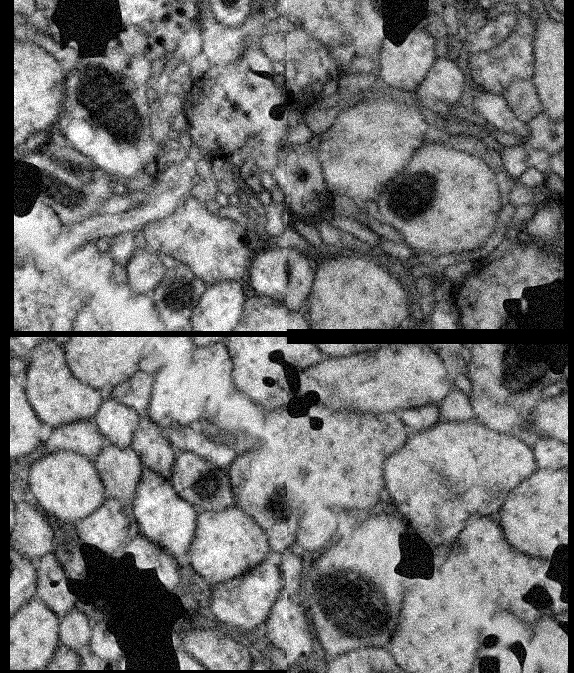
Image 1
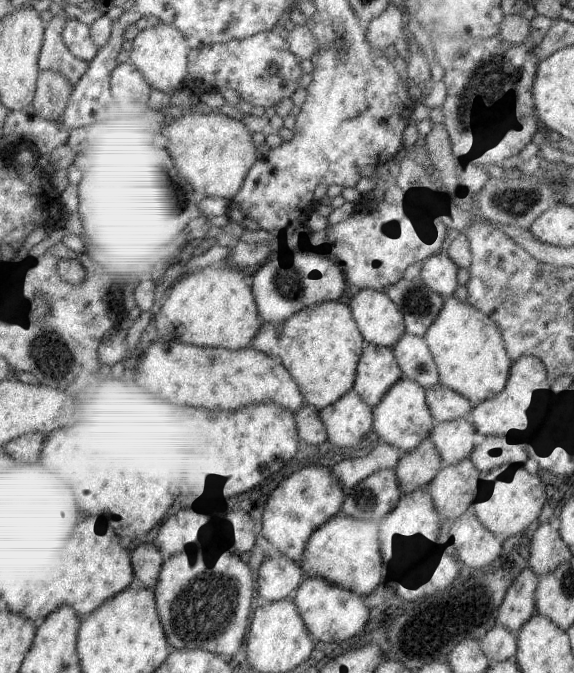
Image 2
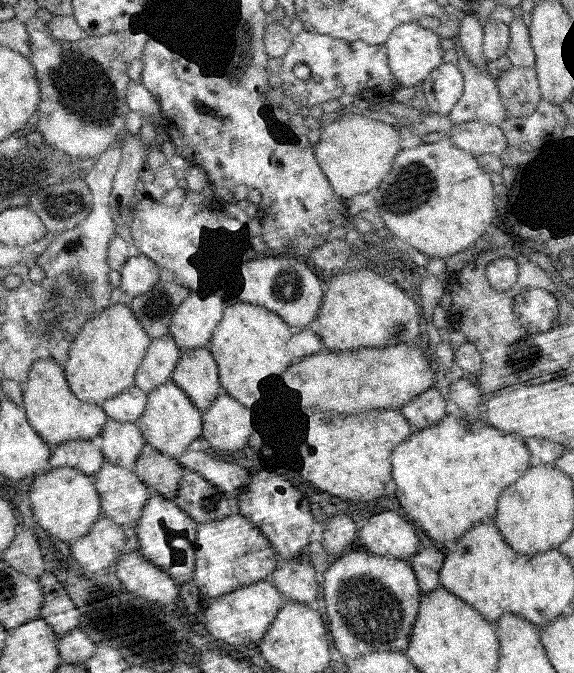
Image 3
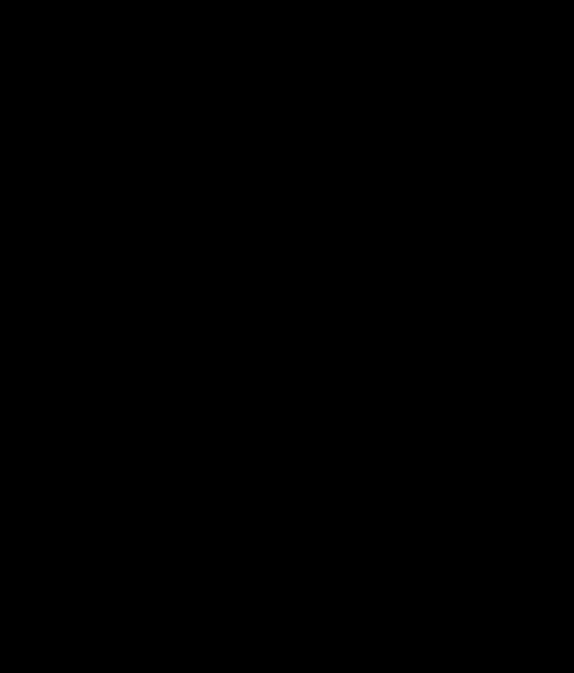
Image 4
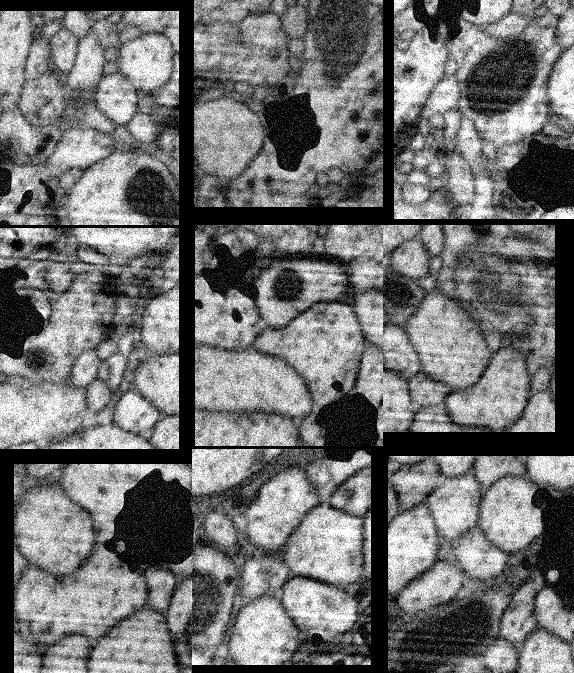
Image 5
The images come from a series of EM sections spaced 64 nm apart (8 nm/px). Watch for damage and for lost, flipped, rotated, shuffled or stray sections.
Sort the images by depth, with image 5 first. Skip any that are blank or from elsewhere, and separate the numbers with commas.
5, 3, 2, 1

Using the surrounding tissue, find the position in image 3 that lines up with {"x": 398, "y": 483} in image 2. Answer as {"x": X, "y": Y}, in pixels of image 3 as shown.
{"x": 175, "y": 483}

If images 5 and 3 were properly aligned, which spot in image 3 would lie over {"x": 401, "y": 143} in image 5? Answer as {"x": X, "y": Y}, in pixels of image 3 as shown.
{"x": 183, "y": 149}

